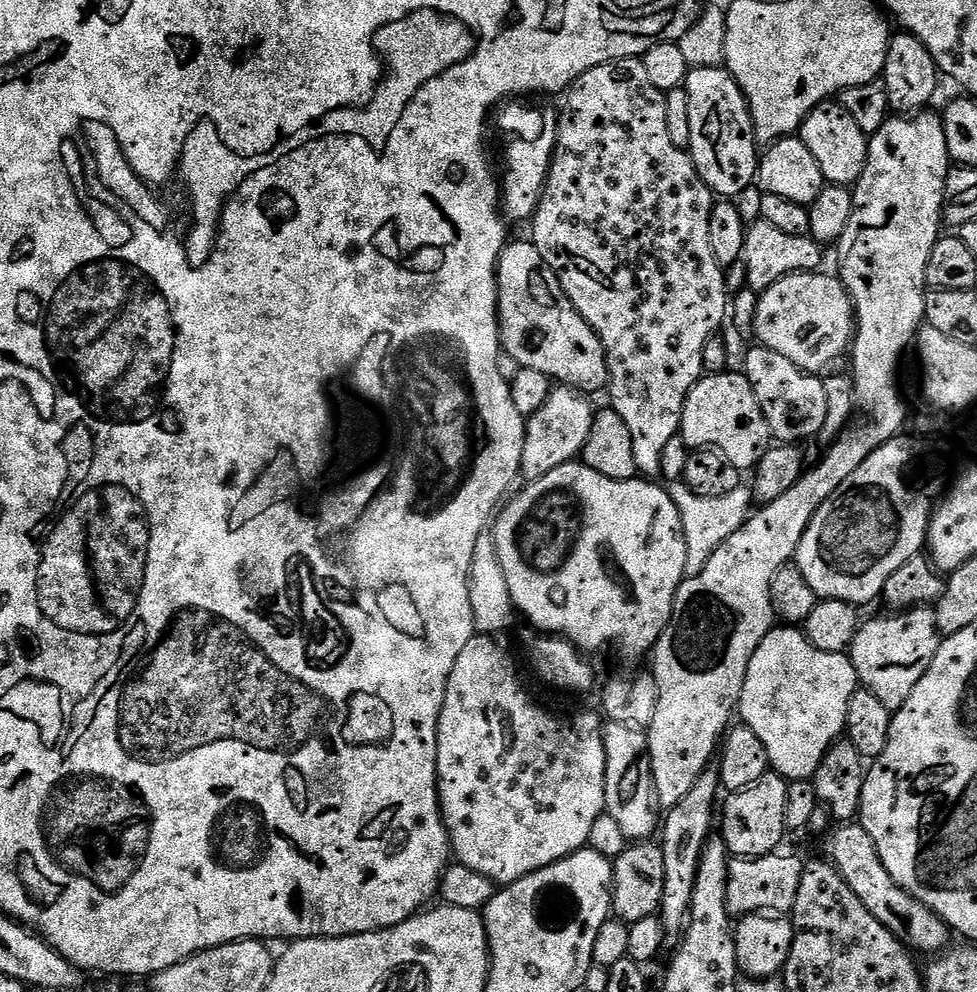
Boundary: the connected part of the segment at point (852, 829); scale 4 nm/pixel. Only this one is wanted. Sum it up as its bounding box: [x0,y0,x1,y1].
[827,822,950,953]

